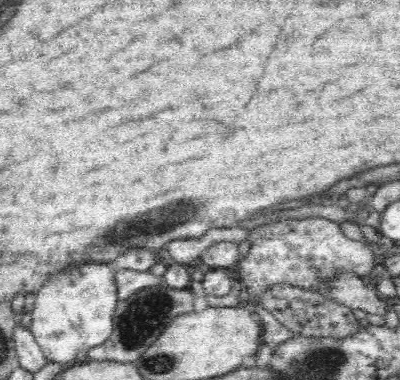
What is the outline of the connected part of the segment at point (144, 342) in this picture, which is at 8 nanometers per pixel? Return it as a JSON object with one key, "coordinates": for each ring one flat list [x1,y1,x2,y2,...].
{"coordinates":[[165,281,153,287,147,287,117,302,113,318,113,331,106,342,87,351,88,361,119,361,121,363,134,362,147,351,148,347,165,331,175,316,195,312,195,298,193,291,175,289]]}

